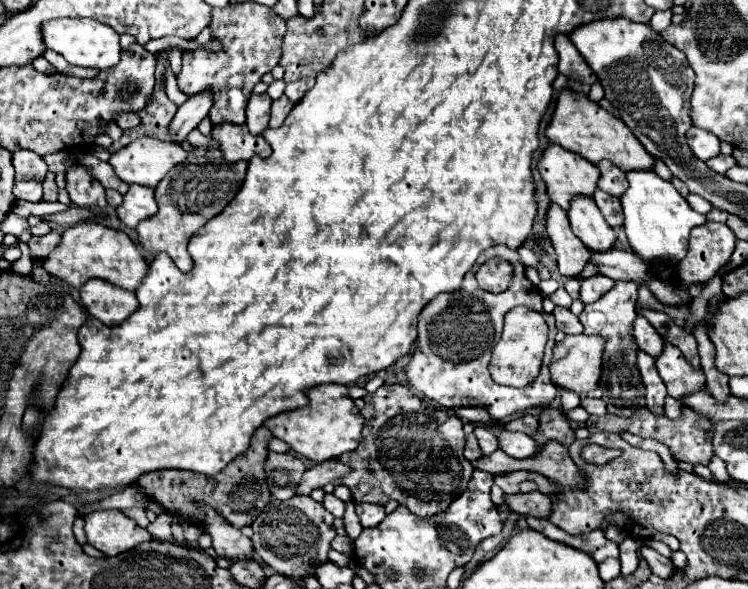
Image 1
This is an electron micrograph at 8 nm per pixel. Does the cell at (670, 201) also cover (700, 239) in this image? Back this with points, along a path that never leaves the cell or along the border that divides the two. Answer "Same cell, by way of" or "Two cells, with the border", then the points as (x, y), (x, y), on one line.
Two cells, with the border (676, 268), (680, 261), (683, 261), (684, 257), (688, 254), (692, 229), (704, 225), (707, 221)

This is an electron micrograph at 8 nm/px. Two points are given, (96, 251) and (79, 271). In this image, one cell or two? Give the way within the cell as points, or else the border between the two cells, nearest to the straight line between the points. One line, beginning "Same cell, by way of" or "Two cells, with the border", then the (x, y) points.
Same cell, by way of (79, 267)

